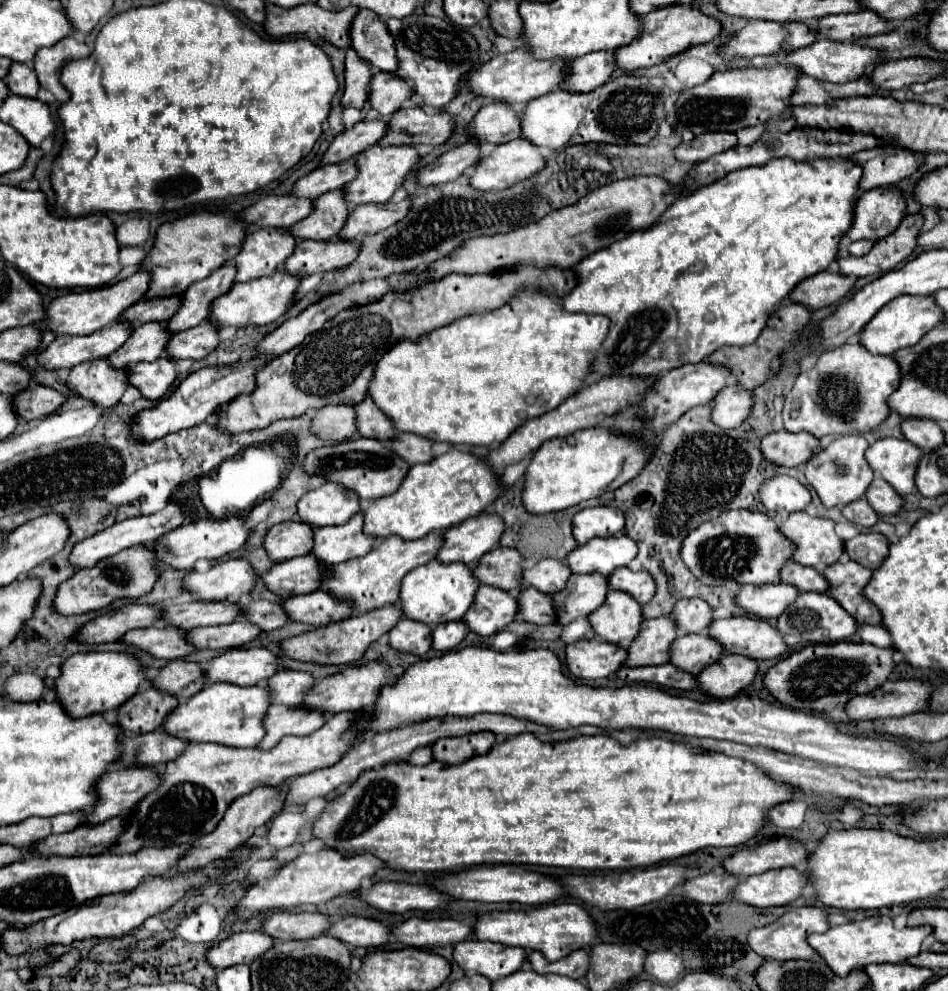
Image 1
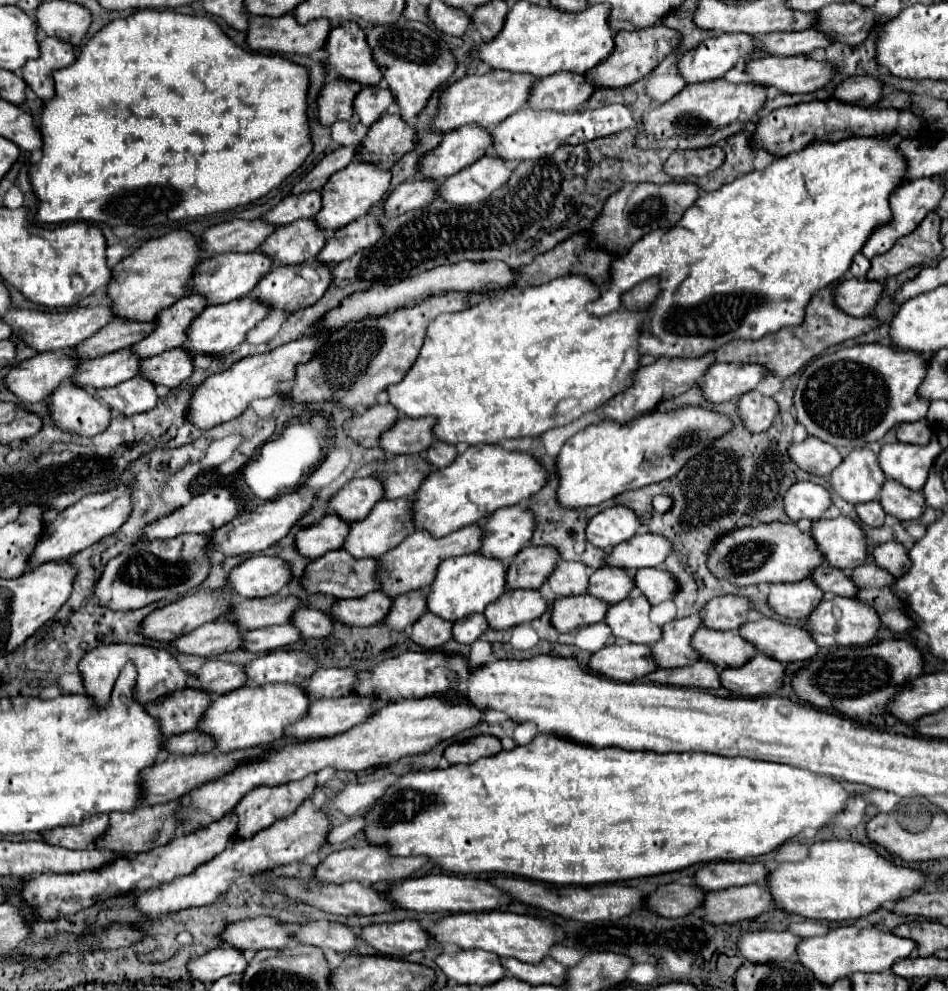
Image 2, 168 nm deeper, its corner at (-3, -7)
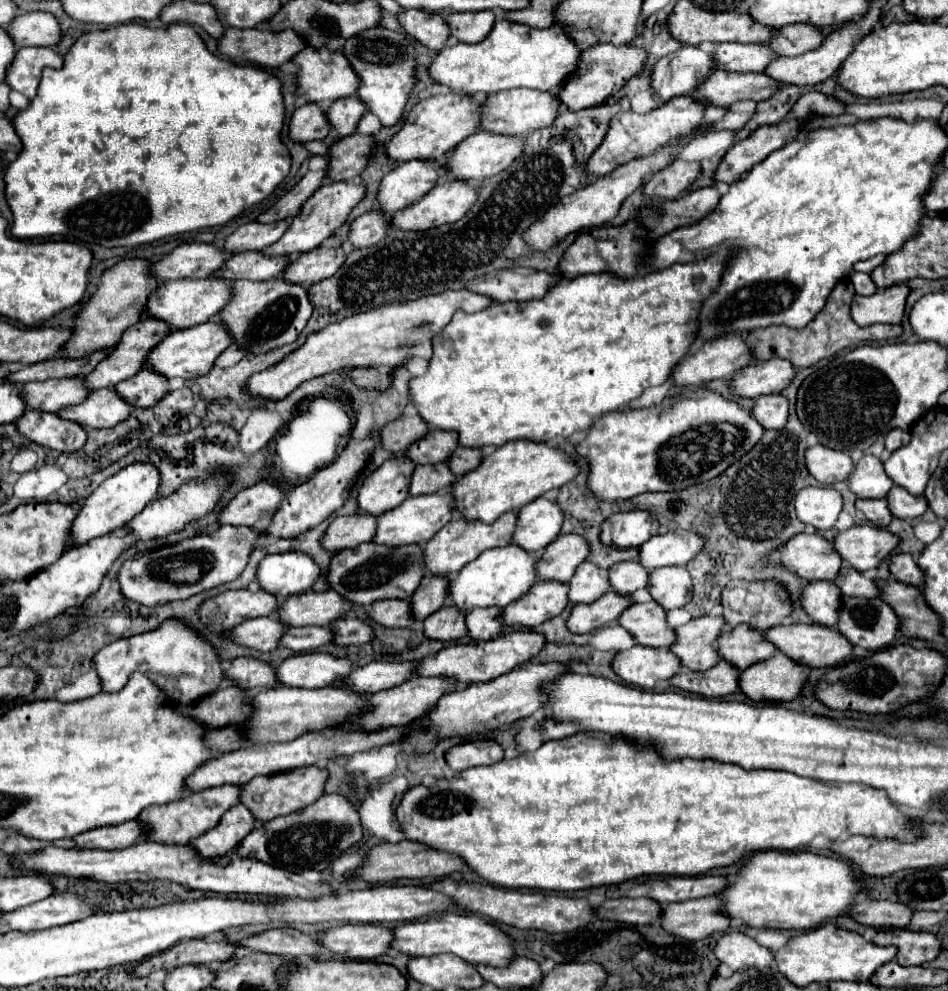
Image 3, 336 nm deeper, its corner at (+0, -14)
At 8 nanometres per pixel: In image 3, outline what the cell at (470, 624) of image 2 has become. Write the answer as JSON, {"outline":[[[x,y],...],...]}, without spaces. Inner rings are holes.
{"outline":[[[478,608],[476,612],[468,612],[466,628],[468,628],[468,636],[474,642],[492,640],[502,630],[500,612],[496,612],[496,608]]]}

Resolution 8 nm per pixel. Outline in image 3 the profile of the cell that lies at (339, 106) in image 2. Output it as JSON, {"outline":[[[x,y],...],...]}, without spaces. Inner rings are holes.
{"outline":[[[304,104],[296,108],[290,120],[290,138],[296,142],[322,140],[332,132],[332,124],[328,122],[326,112],[318,104]]]}

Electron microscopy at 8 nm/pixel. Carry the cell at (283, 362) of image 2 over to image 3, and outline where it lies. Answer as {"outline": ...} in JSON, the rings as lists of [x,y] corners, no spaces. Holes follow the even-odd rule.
{"outline":[[[446,290],[442,294],[430,294],[418,300],[380,304],[368,312],[354,314],[350,318],[344,318],[342,322],[330,324],[320,332],[314,332],[298,350],[284,356],[284,360],[262,372],[252,374],[246,380],[244,392],[268,400],[282,400],[304,380],[312,380],[316,376],[336,372],[348,366],[376,364],[394,368],[406,364],[414,356],[428,360],[432,356],[432,336],[452,320],[456,310],[472,314],[484,310],[486,304],[492,304],[492,300],[468,290]]]}

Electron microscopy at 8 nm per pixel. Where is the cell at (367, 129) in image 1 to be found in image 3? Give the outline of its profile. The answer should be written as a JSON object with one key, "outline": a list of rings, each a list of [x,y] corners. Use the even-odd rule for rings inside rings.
{"outline":[[[326,168],[318,170],[318,172],[308,172],[290,192],[286,192],[272,208],[270,212],[276,214],[276,220],[284,220],[284,218],[294,218],[302,204],[322,186],[326,176]]]}

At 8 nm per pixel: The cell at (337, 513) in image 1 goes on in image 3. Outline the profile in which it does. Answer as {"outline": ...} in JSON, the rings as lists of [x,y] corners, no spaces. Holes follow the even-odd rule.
{"outline":[[[392,456],[370,476],[364,478],[358,490],[358,512],[380,516],[390,508],[396,508],[408,498],[408,476],[412,474],[412,462]]]}

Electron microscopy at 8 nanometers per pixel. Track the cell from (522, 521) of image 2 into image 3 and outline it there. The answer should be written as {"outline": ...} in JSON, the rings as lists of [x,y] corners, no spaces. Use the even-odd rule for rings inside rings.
{"outline":[[[536,498],[518,510],[516,532],[510,544],[520,546],[526,552],[542,552],[560,532],[562,512],[556,502],[546,498]]]}

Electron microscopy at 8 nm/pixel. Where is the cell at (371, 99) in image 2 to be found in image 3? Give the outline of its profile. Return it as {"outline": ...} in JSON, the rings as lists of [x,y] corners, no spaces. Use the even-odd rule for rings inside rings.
{"outline":[[[350,96],[350,98],[334,100],[332,106],[326,110],[326,116],[334,126],[334,130],[338,132],[338,136],[348,136],[354,134],[358,122],[366,112],[368,108],[364,106],[364,102],[360,102],[358,96]]]}

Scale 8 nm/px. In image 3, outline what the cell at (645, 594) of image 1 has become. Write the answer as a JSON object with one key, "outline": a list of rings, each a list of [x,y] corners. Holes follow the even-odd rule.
{"outline":[[[656,568],[648,576],[648,592],[664,608],[682,608],[690,600],[690,574],[686,568]]]}

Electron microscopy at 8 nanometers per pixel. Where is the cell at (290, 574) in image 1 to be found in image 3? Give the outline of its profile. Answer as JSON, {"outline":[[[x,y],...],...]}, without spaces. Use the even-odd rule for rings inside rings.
{"outline":[[[366,542],[354,550],[340,550],[328,568],[328,588],[338,592],[344,600],[366,606],[376,600],[390,598],[390,594],[412,594],[420,580],[424,568],[420,568],[420,546],[410,548],[376,548],[376,544]]]}

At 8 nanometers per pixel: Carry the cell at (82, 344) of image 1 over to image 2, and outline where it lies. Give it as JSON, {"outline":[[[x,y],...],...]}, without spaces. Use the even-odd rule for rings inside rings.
{"outline":[[[39,353],[17,363],[5,375],[5,387],[25,403],[37,403],[49,397],[59,383],[75,373],[77,361],[67,353]]]}

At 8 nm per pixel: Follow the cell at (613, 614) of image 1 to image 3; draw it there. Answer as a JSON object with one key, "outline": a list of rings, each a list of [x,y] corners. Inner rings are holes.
{"outline":[[[654,600],[644,604],[630,604],[618,618],[638,644],[652,648],[668,648],[674,642],[674,630],[666,626],[666,612]]]}

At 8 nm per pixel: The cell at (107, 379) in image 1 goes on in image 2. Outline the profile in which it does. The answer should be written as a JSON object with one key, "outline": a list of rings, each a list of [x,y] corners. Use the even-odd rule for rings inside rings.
{"outline":[[[69,381],[49,395],[49,415],[55,427],[81,437],[99,435],[111,421],[111,409],[107,409],[107,405]]]}

